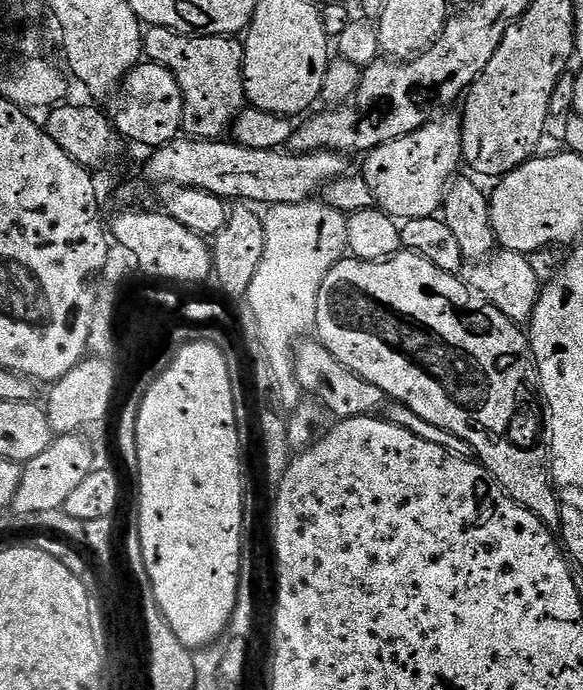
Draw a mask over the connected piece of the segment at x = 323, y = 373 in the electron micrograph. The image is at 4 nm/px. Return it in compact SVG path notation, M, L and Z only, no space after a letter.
M301 339L294 348L296 381L300 384L301 393L308 395L309 392L312 395L309 397L319 401L327 411L329 408L336 418L371 416L379 413L386 404L384 392L378 390L378 386L374 386L374 382L366 382L366 378L354 374L354 370L342 366L342 362L338 362L334 358L334 354L330 354L330 350L326 350L319 339L311 339Z

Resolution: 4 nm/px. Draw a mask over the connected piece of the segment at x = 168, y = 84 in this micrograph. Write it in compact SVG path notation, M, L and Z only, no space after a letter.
M141 62L130 69L119 85L115 100L114 123L125 141L132 143L133 140L134 143L148 148L147 150L155 150L181 135L184 113L182 90L174 74L170 74L170 70L166 70L161 64Z

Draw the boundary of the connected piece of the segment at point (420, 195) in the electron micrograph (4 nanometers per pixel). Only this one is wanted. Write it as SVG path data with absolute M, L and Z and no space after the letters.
M448 112L441 120L433 119L410 134L373 148L363 157L363 160L362 177L370 188L370 194L375 200L375 207L380 211L385 212L387 216L391 216L397 222L437 215L444 203L444 193L447 192L450 181L457 175L456 167L461 167L462 164L460 116L457 113Z

